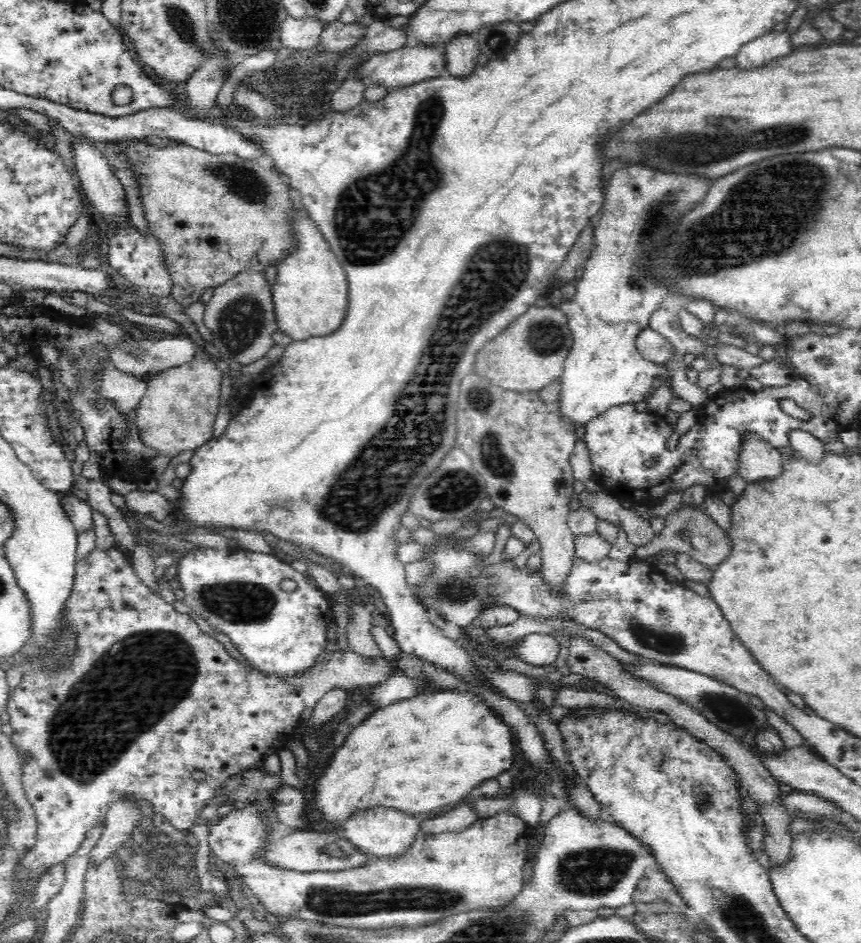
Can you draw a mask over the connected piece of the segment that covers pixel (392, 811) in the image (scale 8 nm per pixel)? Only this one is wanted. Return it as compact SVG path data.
M363 805L362 808L354 808L354 812L350 812L346 819L342 824L345 837L362 850L371 852L374 858L395 856L398 852L404 852L414 842L416 832L422 824L420 818L411 813L382 805Z

